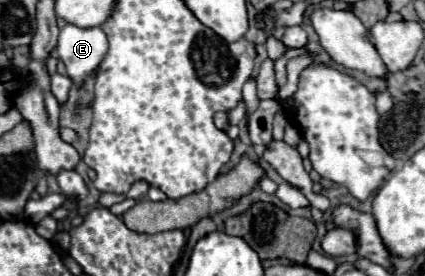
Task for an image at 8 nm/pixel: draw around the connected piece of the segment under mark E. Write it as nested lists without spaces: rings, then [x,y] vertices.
[[[67,23],[59,31],[57,55],[65,63],[67,75],[73,79],[73,83],[83,85],[83,81],[97,71],[105,53],[107,37],[101,27],[81,29]]]

